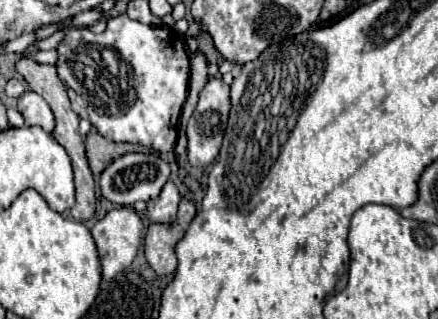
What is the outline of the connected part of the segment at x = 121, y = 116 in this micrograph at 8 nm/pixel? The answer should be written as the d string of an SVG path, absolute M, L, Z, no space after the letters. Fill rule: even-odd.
M117 16L107 22L107 30L93 34L87 28L67 30L57 46L57 74L67 90L73 92L75 104L97 128L97 132L113 142L133 142L155 152L173 152L177 144L177 124L189 86L189 58L183 56L183 38L167 28L145 26L129 16Z

